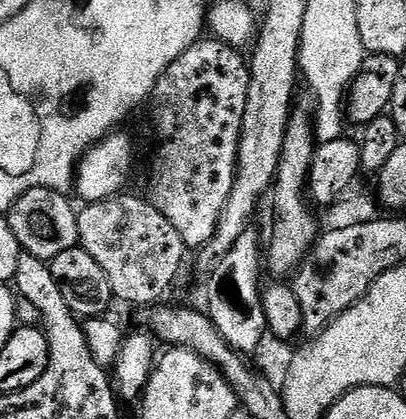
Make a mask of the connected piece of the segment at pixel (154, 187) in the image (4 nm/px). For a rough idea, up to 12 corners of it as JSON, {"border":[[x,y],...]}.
{"border":[[201,39],[152,91],[146,197],[189,250],[236,178],[250,65]]}

